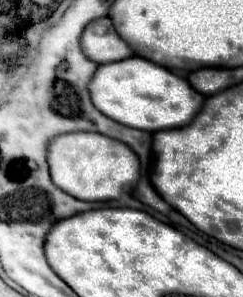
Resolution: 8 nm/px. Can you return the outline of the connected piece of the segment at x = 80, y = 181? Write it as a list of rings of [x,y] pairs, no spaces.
[[[101,133],[59,135],[51,141],[47,157],[53,183],[81,201],[121,199],[123,193],[133,193],[141,177],[141,165],[137,153],[129,145]]]

